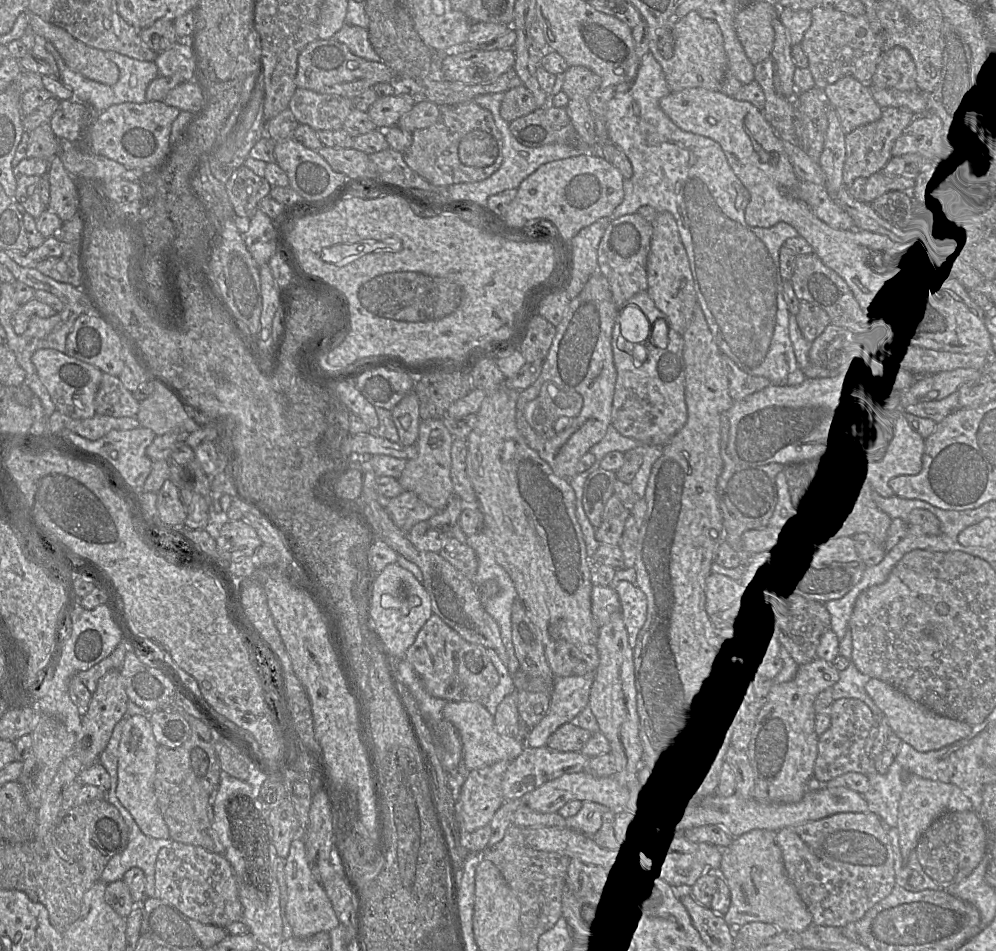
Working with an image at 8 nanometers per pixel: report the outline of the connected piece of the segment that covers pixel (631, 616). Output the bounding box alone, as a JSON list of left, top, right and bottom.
[615,580,647,649]

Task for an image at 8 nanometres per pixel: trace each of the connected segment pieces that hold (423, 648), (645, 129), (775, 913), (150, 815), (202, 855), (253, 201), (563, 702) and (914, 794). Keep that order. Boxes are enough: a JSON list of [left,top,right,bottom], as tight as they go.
[[403,613,499,703],[605,53,799,385],[719,829,812,932],[116,715,169,839],[154,841,243,927],[225,165,271,218],[526,672,595,748],[897,771,973,864]]

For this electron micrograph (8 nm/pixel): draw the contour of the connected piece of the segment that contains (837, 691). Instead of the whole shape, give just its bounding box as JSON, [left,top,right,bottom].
[833,662,883,718]

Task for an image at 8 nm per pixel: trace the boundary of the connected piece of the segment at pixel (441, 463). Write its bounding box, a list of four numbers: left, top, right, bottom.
[398,419,454,510]

